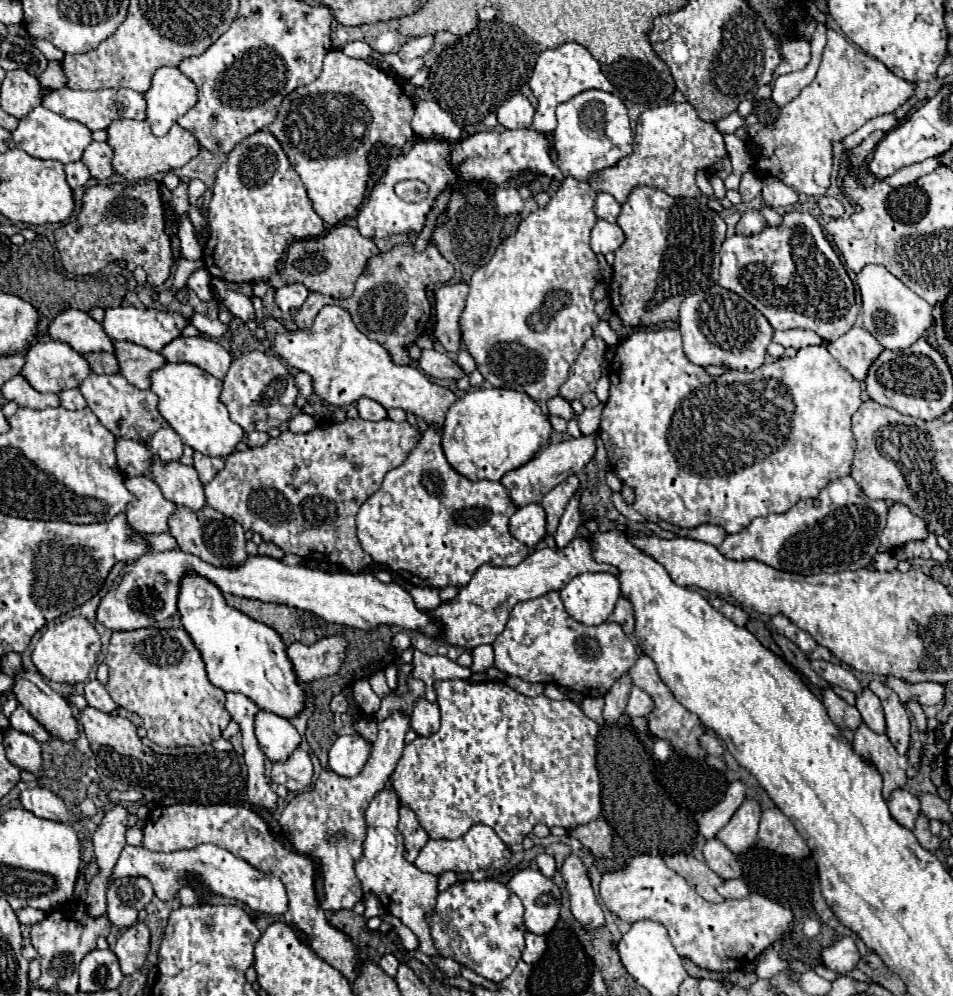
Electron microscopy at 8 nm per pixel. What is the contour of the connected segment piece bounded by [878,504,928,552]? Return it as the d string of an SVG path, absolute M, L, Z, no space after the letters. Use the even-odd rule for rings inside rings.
M890 504L888 522L880 538L880 552L902 546L910 540L924 540L928 536L926 524L922 518L912 516L902 504Z

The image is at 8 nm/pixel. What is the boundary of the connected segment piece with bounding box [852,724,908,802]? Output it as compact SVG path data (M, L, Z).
M862 724L856 732L854 732L854 742L852 742L854 752L866 760L868 764L872 764L884 778L884 800L890 800L890 794L894 790L906 788L906 768L908 762L904 756L900 756L896 752L896 748L892 748L888 736L876 734L872 732L866 724Z

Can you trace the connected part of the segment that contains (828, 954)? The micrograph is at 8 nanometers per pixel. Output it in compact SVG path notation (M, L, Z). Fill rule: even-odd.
M842 938L836 944L822 950L822 962L826 968L846 974L856 966L856 960L860 960L860 954L856 950L856 944L852 938Z

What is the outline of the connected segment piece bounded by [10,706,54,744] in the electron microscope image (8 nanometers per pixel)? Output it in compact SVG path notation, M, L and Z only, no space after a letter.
M18 706L18 708L12 712L12 716L10 716L10 726L16 728L16 730L26 732L26 734L30 734L30 736L34 736L40 744L44 744L44 742L48 742L48 740L54 738L54 736L52 736L36 718L32 718L30 712L28 712L26 708L22 708L22 706Z

